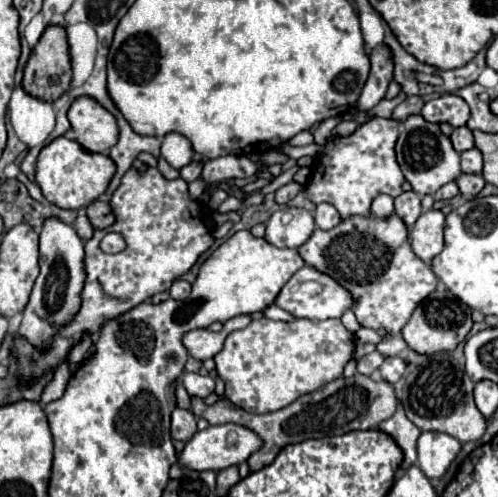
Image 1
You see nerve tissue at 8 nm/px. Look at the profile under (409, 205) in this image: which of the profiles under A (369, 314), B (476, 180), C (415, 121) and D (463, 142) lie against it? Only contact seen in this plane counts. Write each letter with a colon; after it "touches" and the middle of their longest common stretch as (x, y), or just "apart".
A: touches (402, 219)
B: apart
C: touches (417, 193)
D: apart

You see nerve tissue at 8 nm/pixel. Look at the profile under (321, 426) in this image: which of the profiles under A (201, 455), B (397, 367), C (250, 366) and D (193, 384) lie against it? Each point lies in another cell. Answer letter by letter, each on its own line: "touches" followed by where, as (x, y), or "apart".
A: touches (250, 430)
B: touches (388, 381)
C: touches (283, 406)
D: touches (197, 396)

